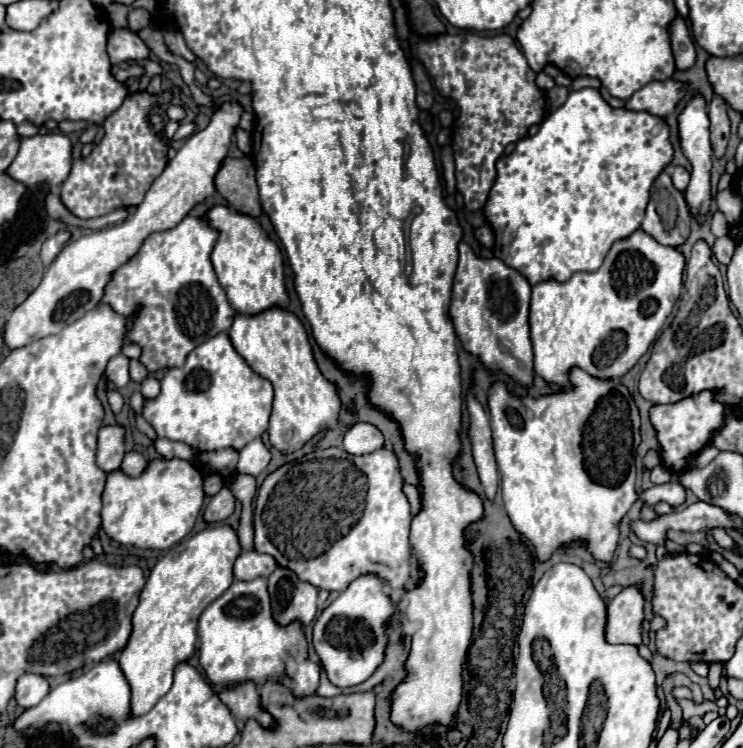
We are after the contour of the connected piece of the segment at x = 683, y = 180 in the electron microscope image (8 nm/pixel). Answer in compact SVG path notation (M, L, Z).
M674 168L674 172L672 172L672 182L674 182L674 186L676 186L680 192L684 192L686 186L688 186L688 182L690 182L690 174L688 174L684 168Z

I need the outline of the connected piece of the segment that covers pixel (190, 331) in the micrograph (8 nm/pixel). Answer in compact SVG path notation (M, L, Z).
M186 216L176 228L150 234L142 248L110 274L98 306L110 306L132 322L126 338L142 346L140 362L148 372L182 366L198 344L230 330L236 312L230 308L210 262L216 238L218 232L202 218Z

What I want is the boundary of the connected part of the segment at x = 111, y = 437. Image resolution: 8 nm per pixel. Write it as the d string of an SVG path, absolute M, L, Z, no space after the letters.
M102 426L98 432L98 466L104 472L120 468L120 462L126 452L126 428L124 426Z

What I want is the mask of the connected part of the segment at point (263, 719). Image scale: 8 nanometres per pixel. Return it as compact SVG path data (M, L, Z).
M238 684L238 688L220 688L220 700L230 708L236 718L256 718L262 726L272 726L274 720L268 712L260 708L260 694L256 684Z

